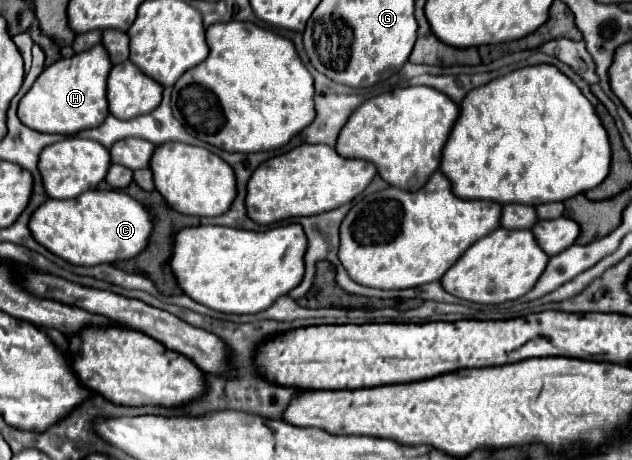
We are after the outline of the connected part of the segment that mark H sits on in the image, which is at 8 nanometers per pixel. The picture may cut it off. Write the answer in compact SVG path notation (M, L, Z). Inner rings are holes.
M102 44L82 54L74 54L72 58L56 60L36 78L30 92L20 100L18 118L32 130L64 136L72 136L80 130L100 126L110 114L106 98L106 80L110 70L112 62Z

